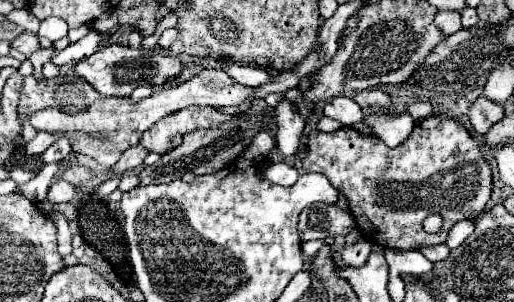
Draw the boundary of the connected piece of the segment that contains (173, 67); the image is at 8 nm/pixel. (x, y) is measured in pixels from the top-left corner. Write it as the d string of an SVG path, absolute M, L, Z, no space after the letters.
M111 45L79 61L79 65L73 71L85 77L85 81L89 81L105 97L129 97L137 85L151 85L151 87L163 85L179 77L185 67L187 65L177 55L169 55L167 51L159 47L133 49L133 47L123 47L123 45Z

